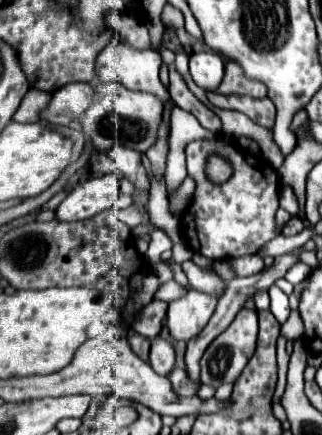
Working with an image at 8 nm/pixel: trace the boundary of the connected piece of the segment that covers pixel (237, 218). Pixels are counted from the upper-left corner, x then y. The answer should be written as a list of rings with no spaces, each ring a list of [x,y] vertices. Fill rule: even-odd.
[[[201,139],[201,141],[191,141],[185,147],[187,175],[195,179],[197,189],[195,189],[195,201],[189,205],[187,213],[183,215],[183,227],[185,227],[185,235],[187,235],[187,245],[209,257],[209,259],[235,259],[235,257],[243,257],[243,255],[253,255],[257,253],[265,243],[269,243],[273,237],[277,237],[277,225],[275,225],[275,213],[279,209],[279,175],[277,171],[269,165],[267,159],[263,157],[255,157],[249,151],[241,149],[239,145],[229,145],[225,141],[209,141],[209,139]],[[213,153],[219,153],[221,157],[227,157],[227,161],[233,165],[233,175],[227,183],[213,183],[207,173],[207,161]]]

